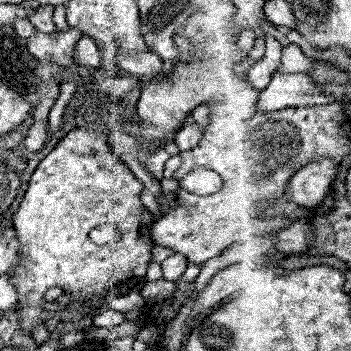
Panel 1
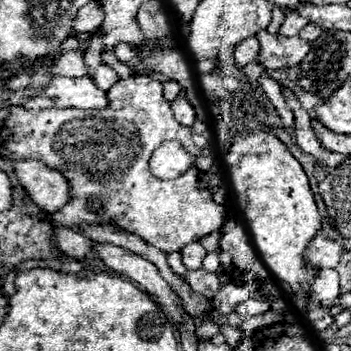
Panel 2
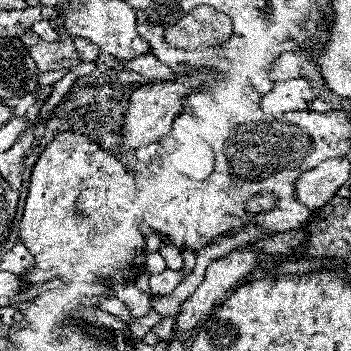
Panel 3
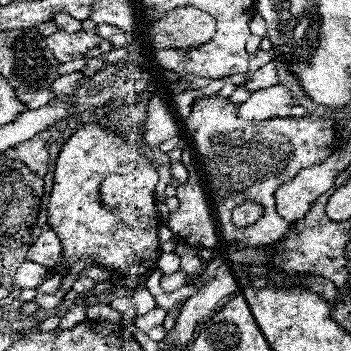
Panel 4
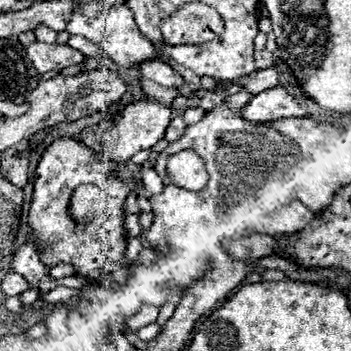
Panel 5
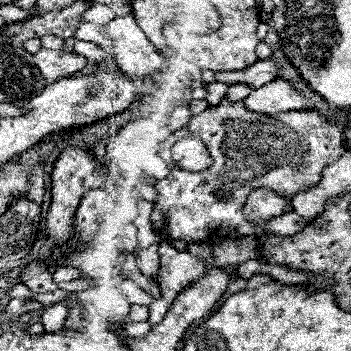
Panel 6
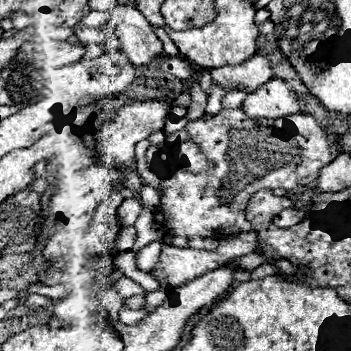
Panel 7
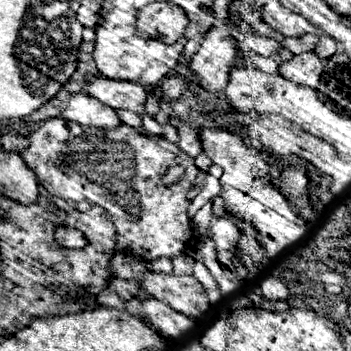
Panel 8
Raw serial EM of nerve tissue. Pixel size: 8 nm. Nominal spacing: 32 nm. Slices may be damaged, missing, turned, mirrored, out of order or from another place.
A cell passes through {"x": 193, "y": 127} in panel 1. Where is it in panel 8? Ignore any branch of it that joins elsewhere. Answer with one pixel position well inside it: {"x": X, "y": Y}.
{"x": 187, "y": 136}

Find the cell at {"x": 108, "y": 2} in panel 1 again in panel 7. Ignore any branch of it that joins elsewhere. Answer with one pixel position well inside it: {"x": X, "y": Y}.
{"x": 137, "y": 39}

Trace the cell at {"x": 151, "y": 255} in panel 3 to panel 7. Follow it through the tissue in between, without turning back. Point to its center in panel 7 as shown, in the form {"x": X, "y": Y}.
{"x": 147, "y": 257}

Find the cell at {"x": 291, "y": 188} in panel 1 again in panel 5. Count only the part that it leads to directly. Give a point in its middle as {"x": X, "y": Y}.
{"x": 336, "y": 170}

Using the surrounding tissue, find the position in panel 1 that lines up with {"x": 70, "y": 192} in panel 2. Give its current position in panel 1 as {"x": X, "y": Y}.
{"x": 289, "y": 189}

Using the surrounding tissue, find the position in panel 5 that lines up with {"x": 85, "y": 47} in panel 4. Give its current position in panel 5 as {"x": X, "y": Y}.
{"x": 60, "y": 57}

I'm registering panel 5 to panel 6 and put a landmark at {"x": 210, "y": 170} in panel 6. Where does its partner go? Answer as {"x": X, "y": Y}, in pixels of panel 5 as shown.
{"x": 207, "y": 186}

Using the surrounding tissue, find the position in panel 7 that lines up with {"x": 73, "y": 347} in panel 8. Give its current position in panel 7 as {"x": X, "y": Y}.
{"x": 295, "y": 315}

